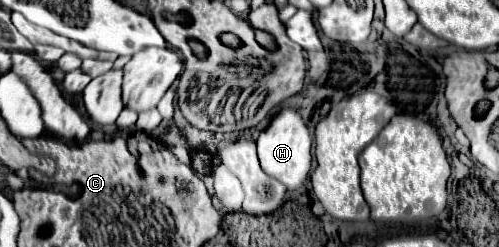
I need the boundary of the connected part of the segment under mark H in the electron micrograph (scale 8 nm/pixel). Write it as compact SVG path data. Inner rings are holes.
M281 109L279 115L271 121L271 125L257 139L257 153L259 153L261 169L269 177L281 181L287 187L287 191L295 191L303 187L303 183L307 181L309 171L311 171L311 161L313 161L311 149L313 149L311 133L295 109Z

